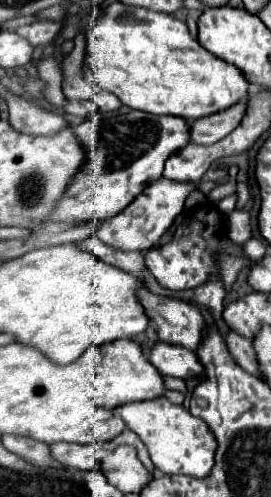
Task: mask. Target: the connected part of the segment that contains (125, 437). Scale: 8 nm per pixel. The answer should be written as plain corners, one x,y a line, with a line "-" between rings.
124,430
124,432
120,432
112,442
108,442
104,448
108,450
108,448
114,448
116,444
132,444
134,448
136,448
136,452
138,452
138,458
144,462
144,466
148,468
148,472
150,474
154,474
154,464
152,464
152,460
150,460
150,456
148,456
148,452
146,452
146,448
144,448
144,444
142,444
142,440
132,432
132,430

